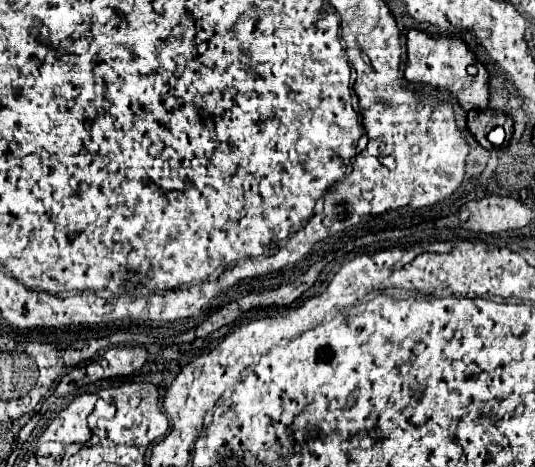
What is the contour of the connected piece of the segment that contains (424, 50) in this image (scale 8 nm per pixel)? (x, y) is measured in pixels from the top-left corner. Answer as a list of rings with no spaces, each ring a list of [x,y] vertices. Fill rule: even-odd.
[[[409,30],[407,34],[407,64],[405,64],[405,80],[407,82],[421,82],[429,84],[435,90],[447,90],[459,106],[469,110],[485,110],[489,100],[489,86],[487,86],[487,70],[483,64],[475,60],[475,56],[469,52],[463,40],[459,38],[431,38],[425,32]],[[467,66],[477,66],[477,74],[471,76],[467,72]]]

